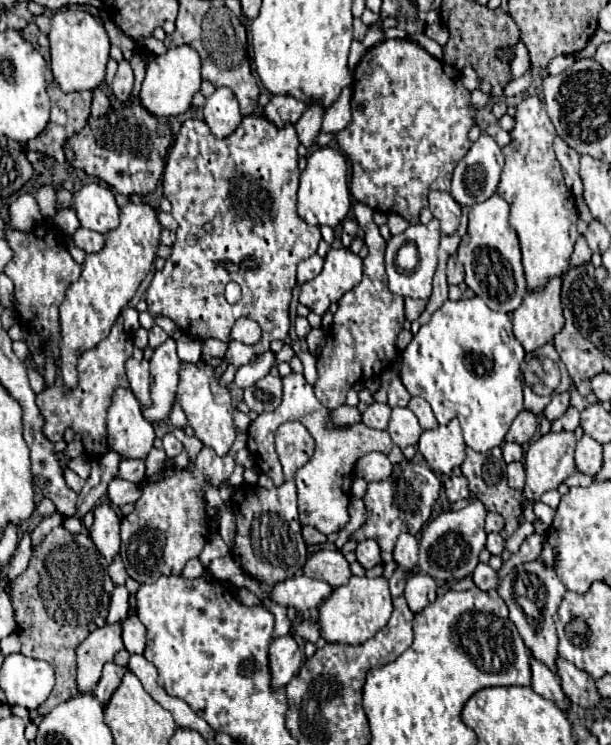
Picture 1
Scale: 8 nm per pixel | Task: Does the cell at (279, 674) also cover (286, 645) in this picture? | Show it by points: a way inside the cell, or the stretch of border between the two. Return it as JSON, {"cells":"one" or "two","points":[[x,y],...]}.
{"cells":"one","points":[[282,675],[286,653]]}

